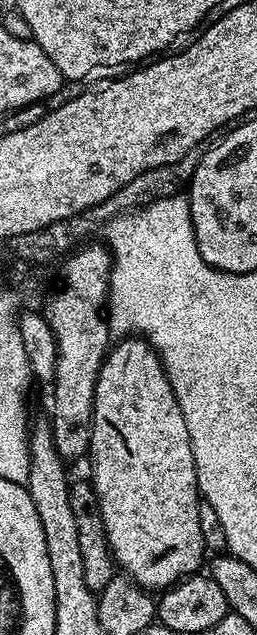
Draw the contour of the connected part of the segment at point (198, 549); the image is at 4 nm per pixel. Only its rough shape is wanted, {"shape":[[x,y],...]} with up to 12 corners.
{"shape":[[141,337],[107,350],[90,471],[115,564],[199,570],[188,425]]}

